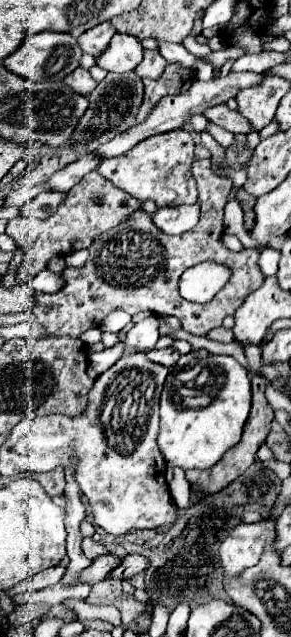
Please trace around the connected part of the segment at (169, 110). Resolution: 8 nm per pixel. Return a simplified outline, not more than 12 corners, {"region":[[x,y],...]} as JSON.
{"region":[[231,72],[195,80],[187,92],[165,96],[145,122],[97,148],[121,156],[153,134],[171,132],[205,108],[227,102],[263,74]]}

